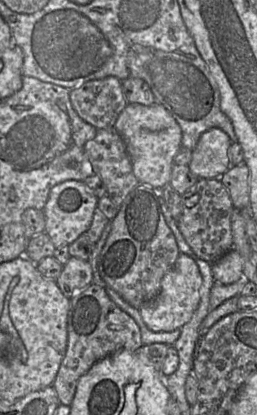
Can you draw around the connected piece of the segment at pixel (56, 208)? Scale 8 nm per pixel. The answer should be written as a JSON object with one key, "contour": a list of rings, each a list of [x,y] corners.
{"contour":[[[67,180],[51,188],[43,211],[45,233],[56,248],[70,245],[88,231],[94,212],[98,208],[98,199],[83,181]]]}

